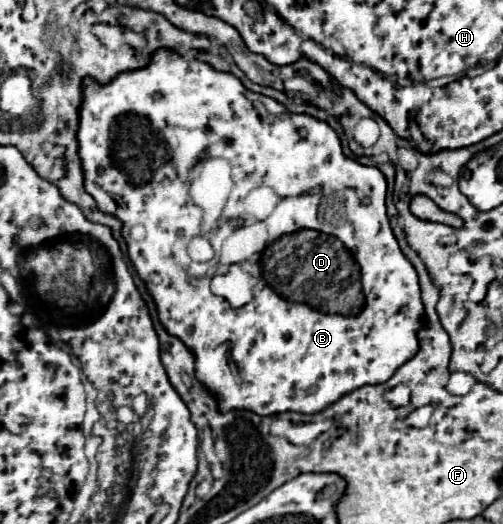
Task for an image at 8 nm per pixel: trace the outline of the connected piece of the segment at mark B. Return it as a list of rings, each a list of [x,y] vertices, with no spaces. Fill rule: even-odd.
[[[158,50],[156,54],[152,54],[152,62],[144,68],[144,70],[132,70],[132,72],[128,72],[128,74],[118,74],[110,84],[104,84],[104,86],[100,86],[96,80],[92,80],[92,78],[84,78],[84,106],[80,108],[80,132],[78,132],[78,140],[80,140],[80,150],[78,150],[78,154],[80,154],[80,158],[82,158],[82,168],[84,168],[84,186],[86,186],[86,190],[94,196],[94,200],[96,200],[96,204],[98,204],[98,208],[100,210],[104,210],[106,214],[114,214],[114,216],[118,216],[122,222],[124,222],[124,240],[126,240],[126,244],[128,244],[128,256],[130,256],[130,260],[132,260],[132,264],[134,264],[134,268],[136,268],[136,272],[138,272],[138,276],[146,282],[146,286],[148,286],[148,290],[150,290],[150,294],[154,296],[154,300],[156,300],[156,306],[158,306],[158,316],[160,316],[160,322],[162,322],[162,326],[172,334],[172,336],[178,336],[188,348],[192,348],[194,350],[194,356],[196,356],[196,376],[198,376],[198,380],[204,384],[204,386],[208,386],[216,396],[218,396],[218,406],[220,406],[220,410],[234,410],[234,408],[244,408],[244,410],[252,410],[252,412],[256,412],[256,414],[260,414],[260,416],[274,416],[274,414],[280,414],[280,412],[286,412],[286,410],[294,410],[294,412],[302,412],[302,414],[314,414],[314,412],[320,412],[320,410],[324,410],[326,406],[330,406],[330,404],[334,404],[340,396],[344,396],[344,394],[348,394],[348,392],[352,392],[352,390],[356,390],[356,388],[360,388],[360,386],[366,386],[366,384],[382,384],[382,382],[386,382],[388,378],[392,378],[392,374],[404,364],[404,362],[408,362],[410,358],[414,358],[414,354],[420,350],[420,340],[418,340],[418,330],[422,330],[422,328],[426,328],[426,318],[424,318],[424,304],[422,304],[422,298],[420,298],[420,284],[418,284],[418,274],[416,274],[416,270],[414,270],[414,266],[408,262],[408,258],[402,254],[402,250],[400,250],[400,246],[398,246],[398,240],[396,240],[396,236],[394,236],[394,232],[392,232],[392,228],[390,228],[390,222],[388,222],[388,216],[386,216],[386,178],[384,178],[384,174],[378,170],[378,168],[374,168],[374,166],[362,166],[362,164],[358,164],[356,160],[352,160],[352,158],[346,158],[344,156],[344,152],[342,152],[342,146],[340,146],[340,140],[338,140],[338,136],[336,136],[336,132],[326,124],[326,122],[320,122],[320,120],[316,120],[316,118],[312,118],[312,116],[306,116],[306,114],[292,114],[292,112],[288,112],[280,102],[276,102],[274,98],[268,98],[268,96],[262,96],[262,94],[256,94],[256,92],[250,92],[250,90],[246,90],[244,86],[242,86],[242,82],[236,78],[236,76],[232,76],[232,74],[228,74],[228,72],[218,72],[218,70],[214,70],[212,66],[208,66],[206,62],[200,62],[200,60],[184,60],[182,56],[178,56],[178,54],[172,54],[172,50]],[[260,184],[266,184],[266,186],[272,186],[274,190],[276,190],[276,194],[278,194],[278,198],[280,198],[280,202],[278,202],[278,206],[276,206],[276,210],[266,218],[266,226],[268,226],[268,234],[270,234],[270,242],[268,242],[268,246],[272,244],[272,240],[276,240],[276,238],[280,238],[282,234],[290,234],[290,232],[296,232],[296,230],[302,230],[302,228],[312,228],[312,230],[318,230],[318,232],[324,232],[324,234],[332,234],[332,236],[336,236],[336,238],[340,238],[342,242],[344,242],[344,246],[348,248],[348,252],[356,258],[356,262],[360,264],[360,272],[362,272],[362,286],[364,286],[364,294],[366,294],[366,308],[364,308],[364,312],[362,314],[358,314],[358,316],[354,316],[354,318],[348,318],[348,316],[332,316],[332,314],[318,314],[316,310],[312,310],[310,306],[306,306],[306,304],[296,304],[296,302],[288,302],[288,300],[284,300],[284,298],[280,298],[278,294],[274,294],[262,280],[254,286],[254,292],[252,292],[252,302],[248,302],[248,304],[244,304],[242,308],[232,308],[230,304],[228,304],[228,300],[224,300],[222,296],[214,296],[212,294],[212,290],[210,290],[210,280],[214,278],[214,276],[218,276],[218,274],[226,274],[228,272],[228,268],[230,268],[230,264],[218,264],[218,266],[206,266],[206,264],[198,264],[198,262],[192,262],[190,260],[190,256],[188,256],[188,245],[192,238],[197,237],[198,235],[202,235],[204,232],[214,232],[217,224],[220,223],[222,226],[226,226],[226,222],[230,222],[230,220],[244,220],[246,216],[244,216],[244,212],[242,212],[242,198],[244,198],[244,194],[248,192],[248,190],[252,190],[252,188],[256,188],[256,186],[260,186]],[[114,196],[122,196],[122,200],[126,202],[126,204],[122,204],[122,202],[116,202],[116,198]],[[198,218],[200,218],[200,224],[196,224],[196,226],[200,226],[198,230],[202,232],[202,234],[198,234],[196,232],[196,226],[194,226],[194,222],[198,222]],[[134,226],[140,226],[140,240],[136,240],[134,238],[134,234],[132,234],[132,228]]]

